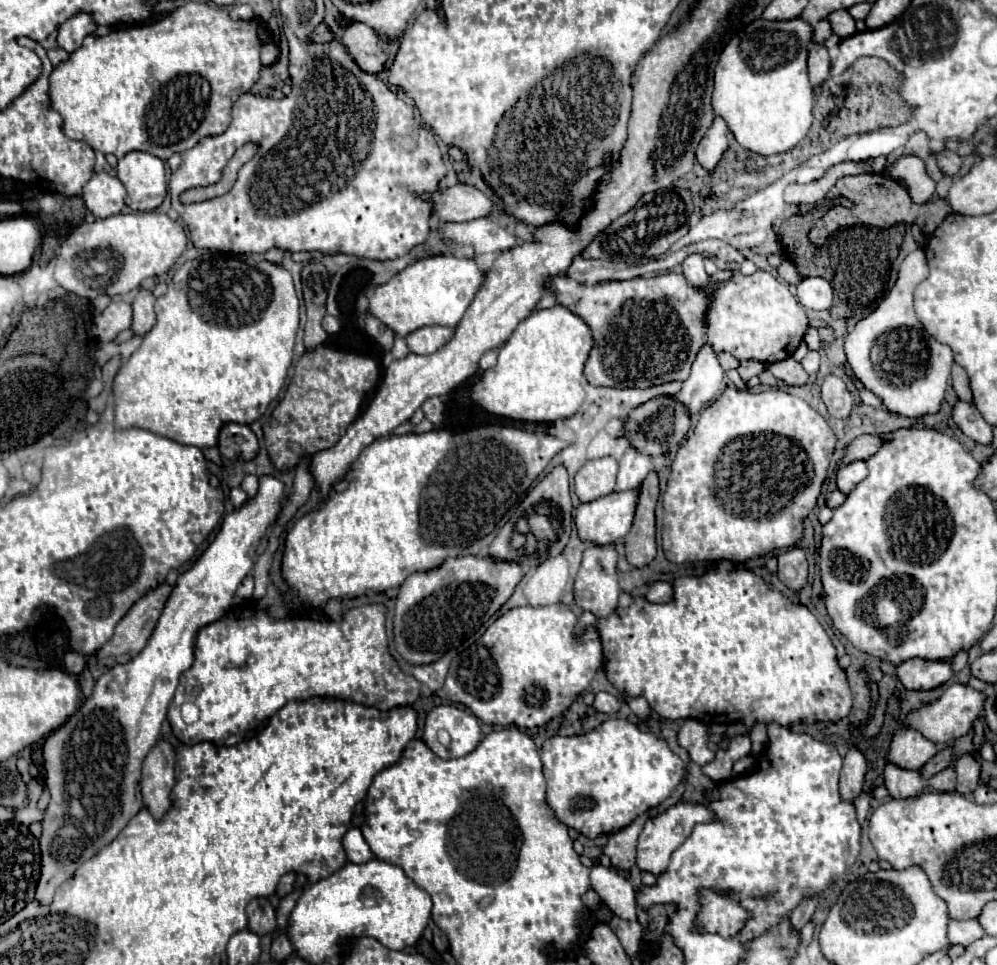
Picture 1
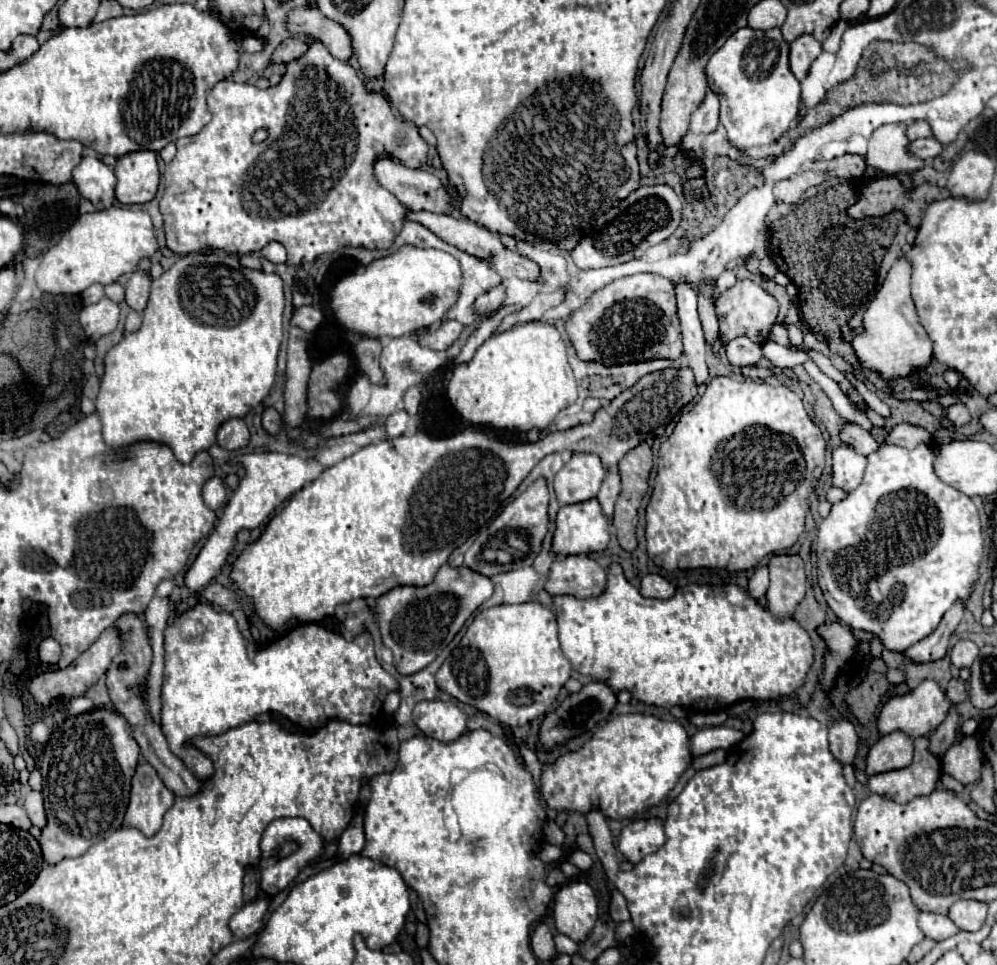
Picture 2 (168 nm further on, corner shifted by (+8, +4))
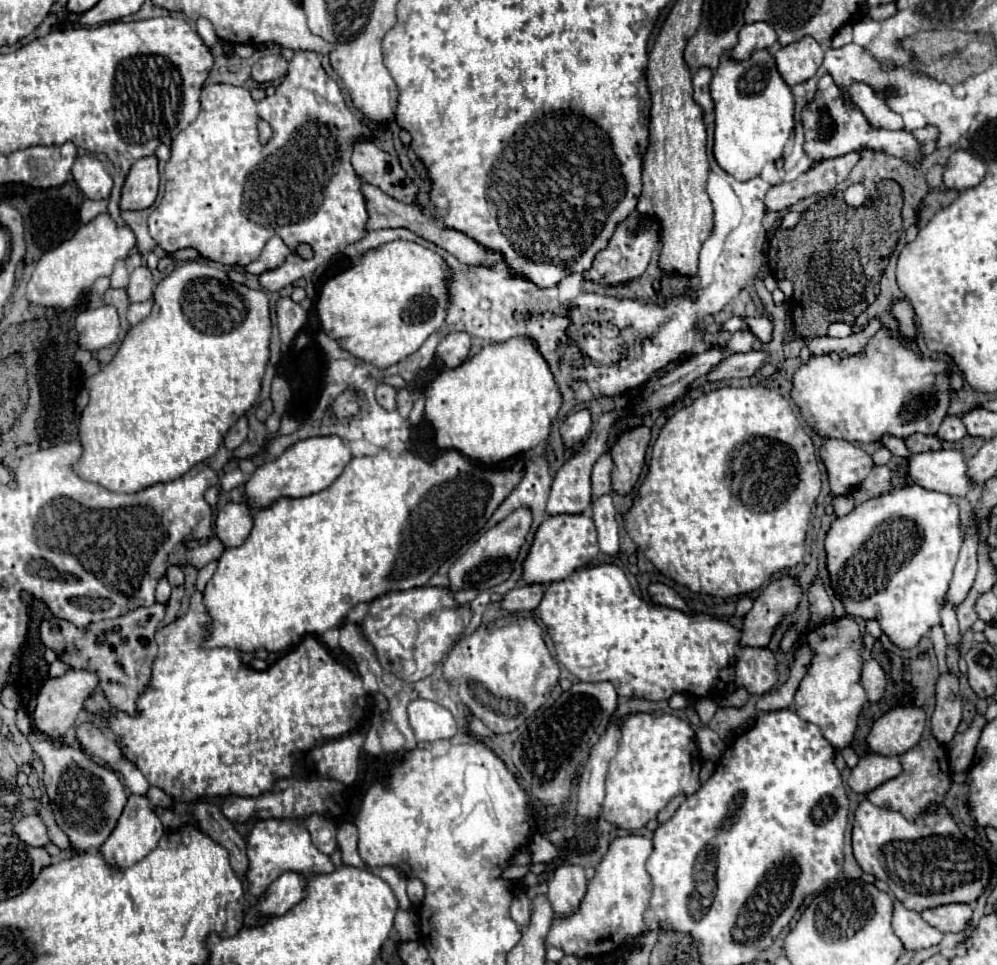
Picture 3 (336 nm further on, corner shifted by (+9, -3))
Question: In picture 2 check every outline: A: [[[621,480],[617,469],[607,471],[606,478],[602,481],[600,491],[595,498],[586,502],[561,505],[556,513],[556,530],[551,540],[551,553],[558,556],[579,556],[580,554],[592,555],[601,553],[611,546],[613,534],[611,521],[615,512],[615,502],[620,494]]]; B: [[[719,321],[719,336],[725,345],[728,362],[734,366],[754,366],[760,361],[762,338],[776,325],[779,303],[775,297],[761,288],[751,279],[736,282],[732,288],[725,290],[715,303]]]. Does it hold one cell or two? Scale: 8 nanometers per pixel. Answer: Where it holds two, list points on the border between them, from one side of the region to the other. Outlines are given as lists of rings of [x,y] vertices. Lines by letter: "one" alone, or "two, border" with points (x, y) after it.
A: two, border (595, 496), (603, 514), (610, 521)
B: two, border (760, 344), (747, 336), (739, 335), (725, 345)

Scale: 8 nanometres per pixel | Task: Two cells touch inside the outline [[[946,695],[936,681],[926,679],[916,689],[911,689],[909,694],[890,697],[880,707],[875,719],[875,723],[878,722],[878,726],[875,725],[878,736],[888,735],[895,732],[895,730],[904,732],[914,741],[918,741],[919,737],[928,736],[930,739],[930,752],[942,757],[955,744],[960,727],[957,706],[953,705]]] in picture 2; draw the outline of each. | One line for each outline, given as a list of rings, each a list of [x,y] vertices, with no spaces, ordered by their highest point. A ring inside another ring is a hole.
[[[926,679],[916,689],[911,689],[909,694],[890,697],[880,707],[875,719],[875,723],[878,722],[878,726],[875,725],[878,736],[888,735],[895,732],[895,730],[899,730],[914,741],[918,741],[919,737],[930,735],[943,722],[948,710],[953,706],[953,703],[948,700],[946,695],[936,681]]]
[[[956,705],[951,706],[943,722],[928,735],[930,739],[929,750],[938,757],[942,757],[955,744],[956,735],[960,727],[959,712],[956,709]]]

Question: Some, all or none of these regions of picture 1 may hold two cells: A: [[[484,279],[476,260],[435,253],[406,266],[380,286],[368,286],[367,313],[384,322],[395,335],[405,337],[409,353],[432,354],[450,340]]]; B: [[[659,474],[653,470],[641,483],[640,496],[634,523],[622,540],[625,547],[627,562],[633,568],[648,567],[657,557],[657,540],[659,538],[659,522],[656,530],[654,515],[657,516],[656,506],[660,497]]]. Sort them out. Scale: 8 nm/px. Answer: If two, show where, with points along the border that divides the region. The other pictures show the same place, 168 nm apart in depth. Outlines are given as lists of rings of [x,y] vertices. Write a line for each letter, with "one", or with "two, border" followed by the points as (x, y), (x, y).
A: two, border (454, 328), (435, 324), (423, 325), (404, 336)
B: one

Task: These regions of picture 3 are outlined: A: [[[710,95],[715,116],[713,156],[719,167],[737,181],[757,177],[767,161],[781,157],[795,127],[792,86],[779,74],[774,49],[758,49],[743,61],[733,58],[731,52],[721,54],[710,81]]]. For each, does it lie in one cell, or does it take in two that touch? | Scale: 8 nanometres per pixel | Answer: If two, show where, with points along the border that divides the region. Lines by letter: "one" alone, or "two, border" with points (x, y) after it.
A: one

